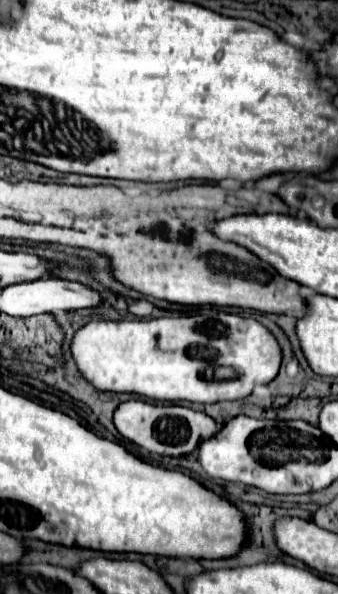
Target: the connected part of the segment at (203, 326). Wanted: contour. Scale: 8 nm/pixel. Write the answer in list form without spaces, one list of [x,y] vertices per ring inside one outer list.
[[[208,309],[200,315],[134,319],[134,321],[90,321],[80,327],[70,343],[74,363],[82,377],[98,391],[142,393],[154,401],[216,403],[234,401],[252,393],[254,385],[270,383],[280,369],[280,347],[274,335],[256,319]]]

